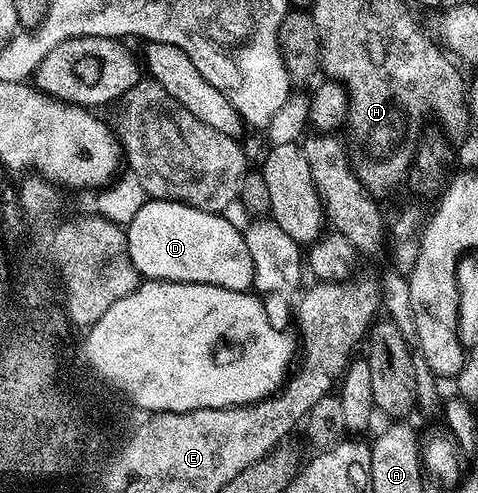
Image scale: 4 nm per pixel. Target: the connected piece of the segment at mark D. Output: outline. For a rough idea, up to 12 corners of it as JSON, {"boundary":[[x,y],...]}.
{"boundary":[[151,198],[125,227],[144,279],[250,291],[219,212]]}

